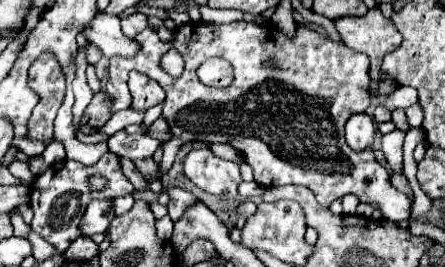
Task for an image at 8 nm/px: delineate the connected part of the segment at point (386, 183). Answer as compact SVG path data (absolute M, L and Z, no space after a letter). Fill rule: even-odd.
M188 22L186 26L180 26L174 30L172 42L158 40L156 32L146 28L144 32L134 36L140 44L140 52L132 58L124 56L112 56L110 58L110 78L106 84L106 92L112 98L110 114L118 110L126 110L130 106L130 90L128 90L128 73L130 70L142 72L148 78L154 78L166 92L162 116L170 126L170 132L174 134L174 146L176 152L186 142L224 142L226 140L240 150L244 160L254 172L254 180L262 188L272 186L284 186L284 184L300 184L310 188L316 194L316 200L320 206L328 208L336 198L342 198L346 194L356 194L360 202L376 204L386 220L392 222L404 222L412 216L412 200L398 192L390 184L388 170L380 166L374 160L372 150L368 152L354 152L348 148L344 140L344 124L352 114L365 112L370 105L371 96L368 94L368 58L364 54L358 54L354 50L348 50L342 42L332 42L328 36L322 36L308 26L300 24L296 28L294 38L286 38L284 32L276 30L270 24L256 26L248 22L232 22L232 24L206 24L206 22ZM170 48L176 48L184 56L184 72L180 78L172 78L160 68L160 58ZM206 58L224 58L234 68L234 82L228 88L210 88L200 86L200 80L196 78L196 70ZM268 60L274 60L274 66L266 66Z

